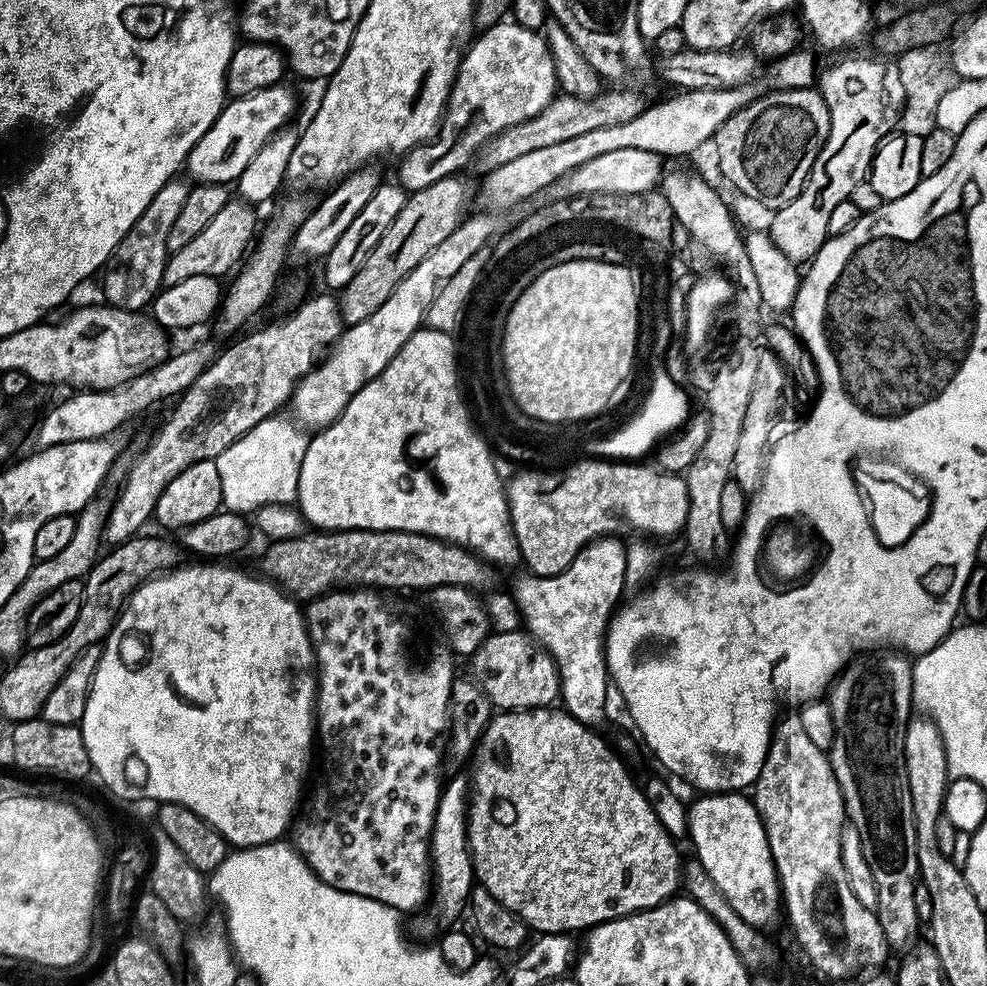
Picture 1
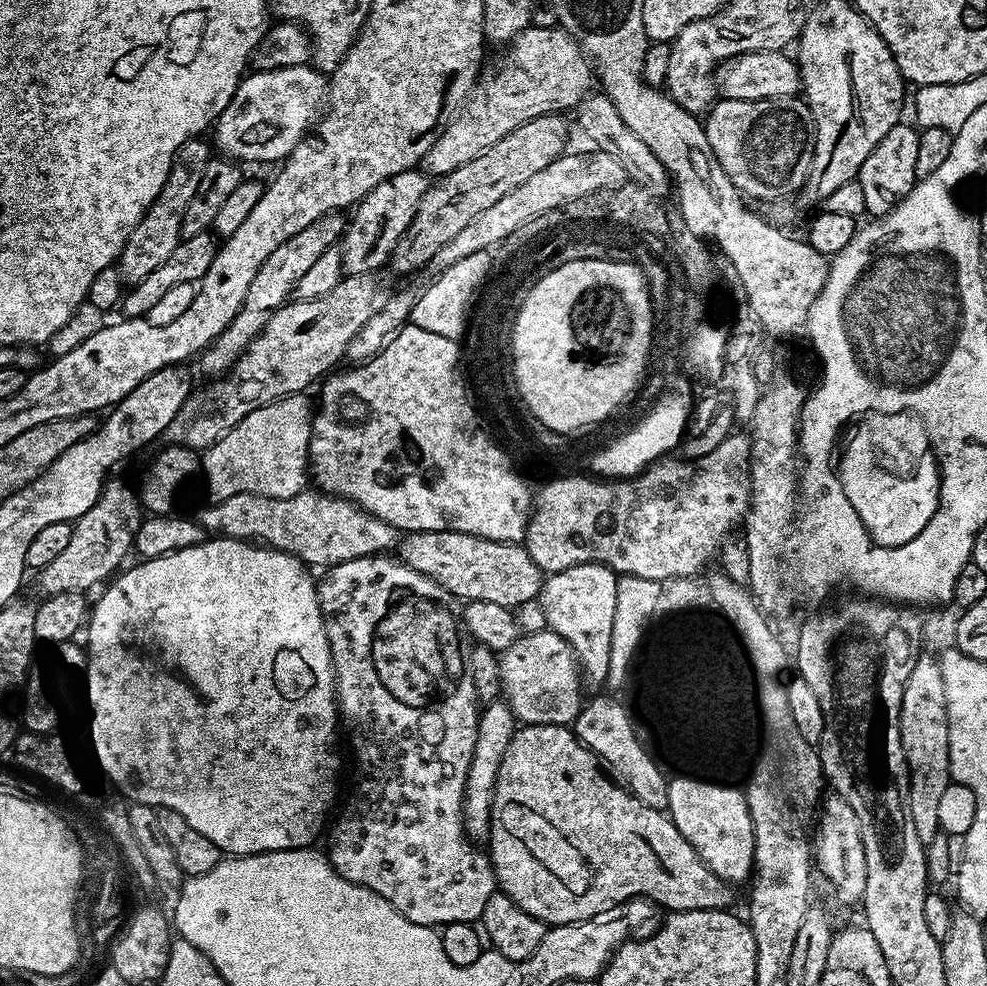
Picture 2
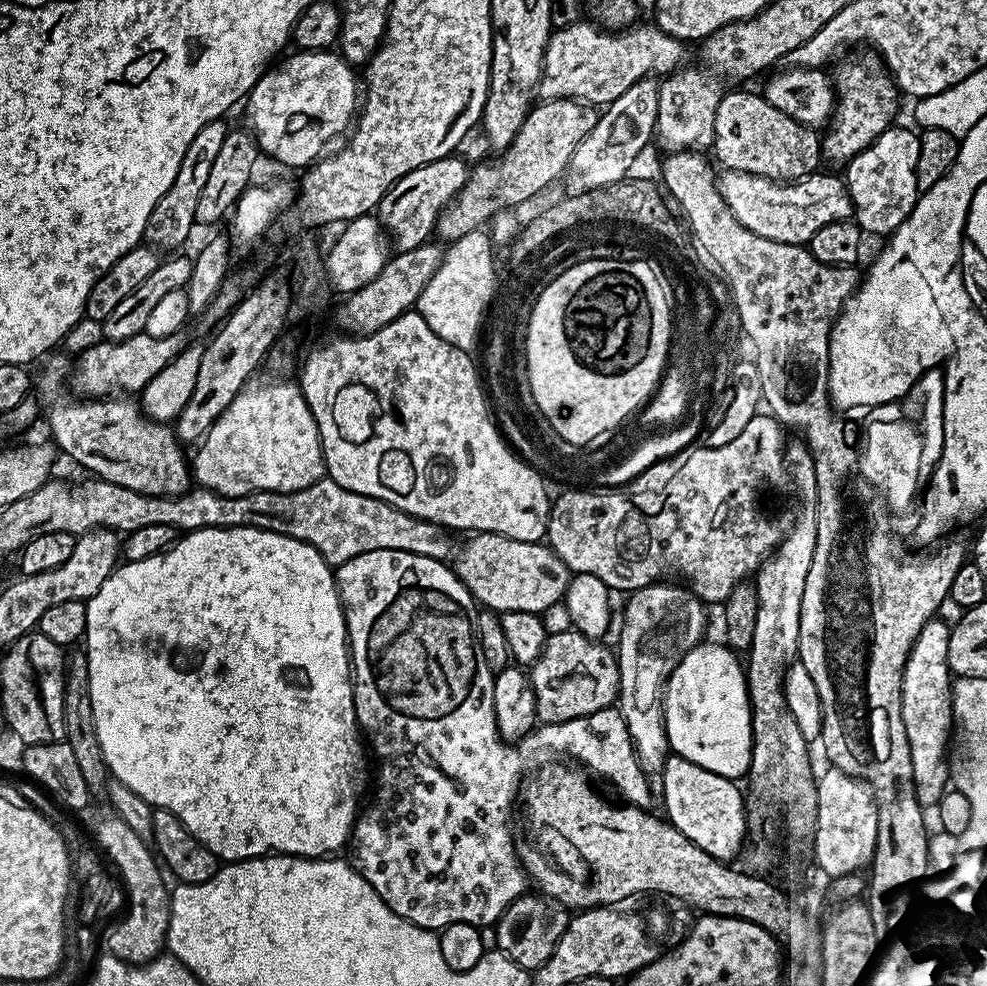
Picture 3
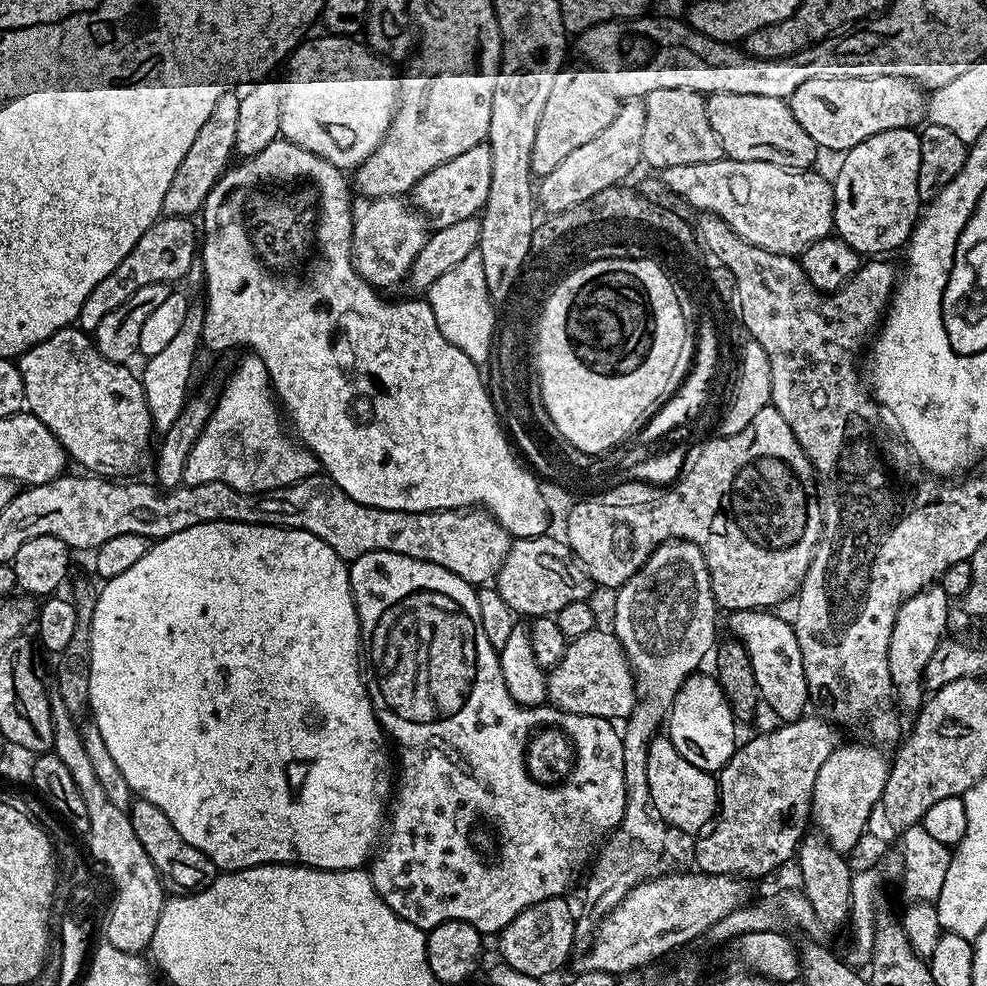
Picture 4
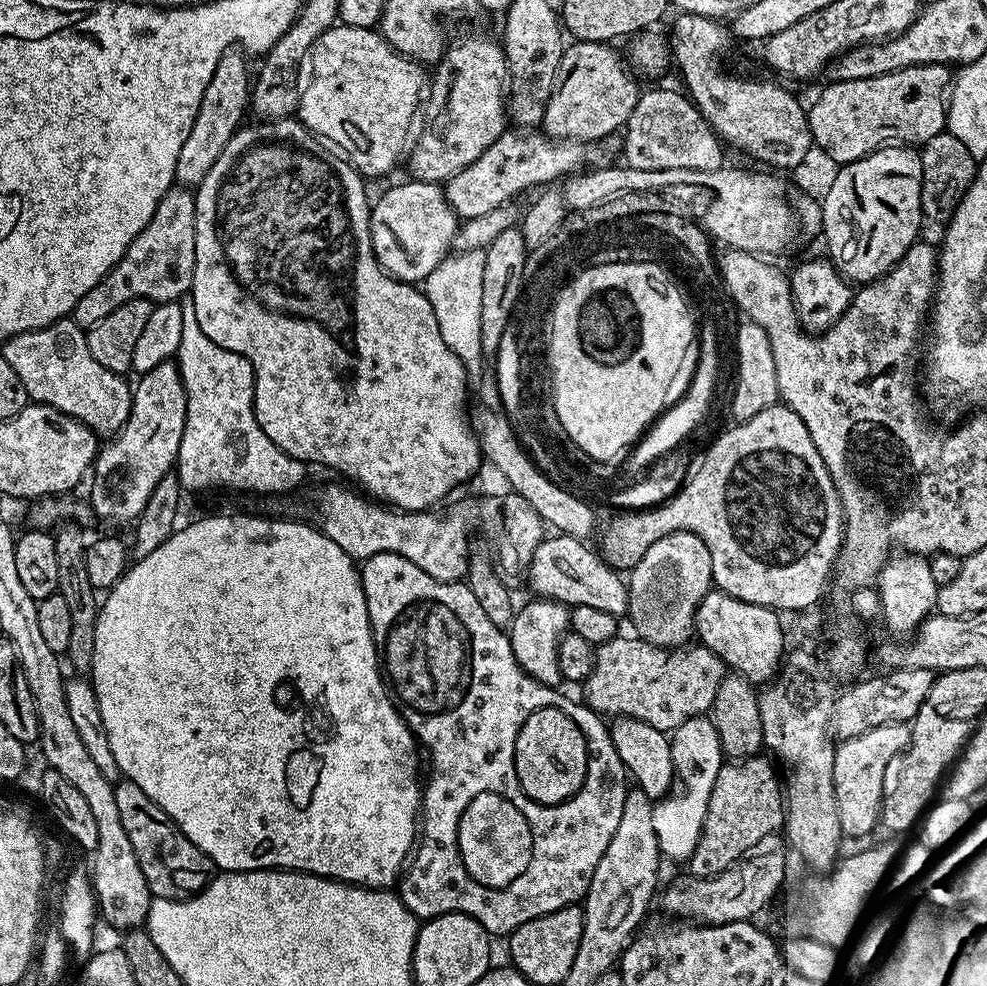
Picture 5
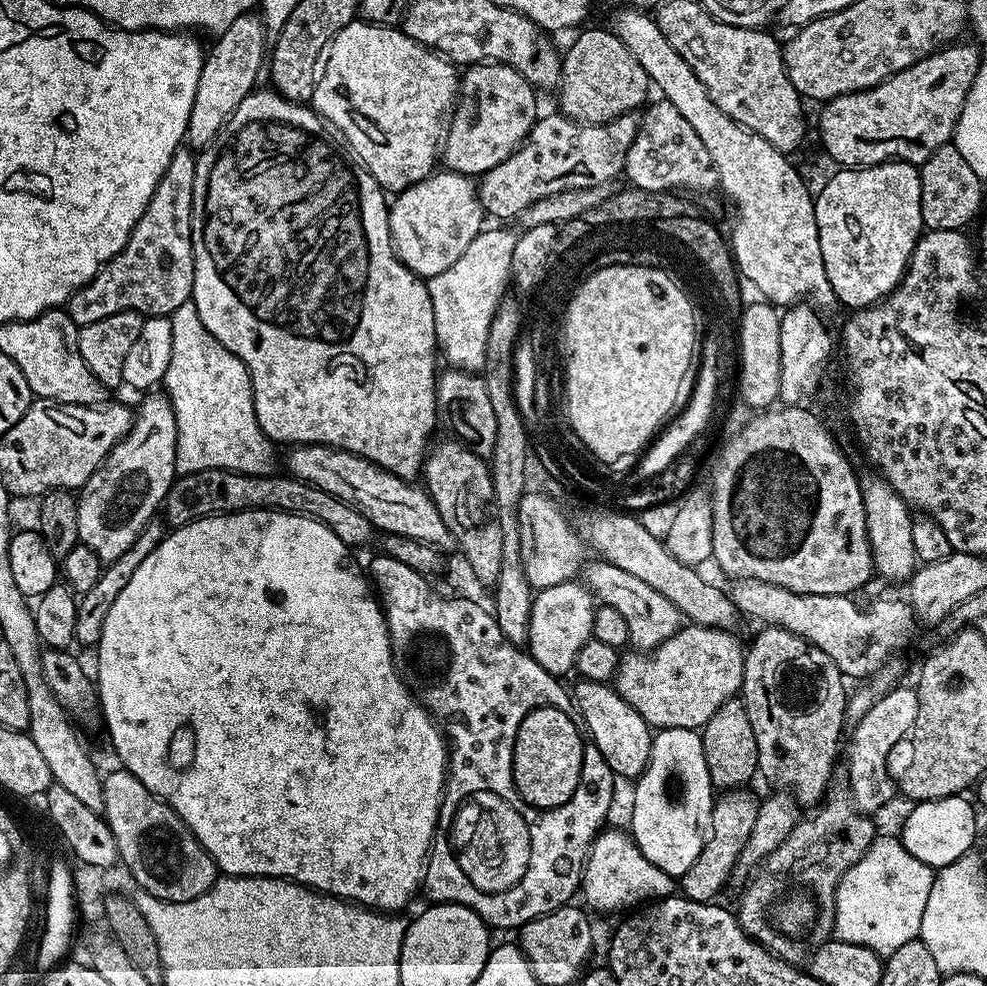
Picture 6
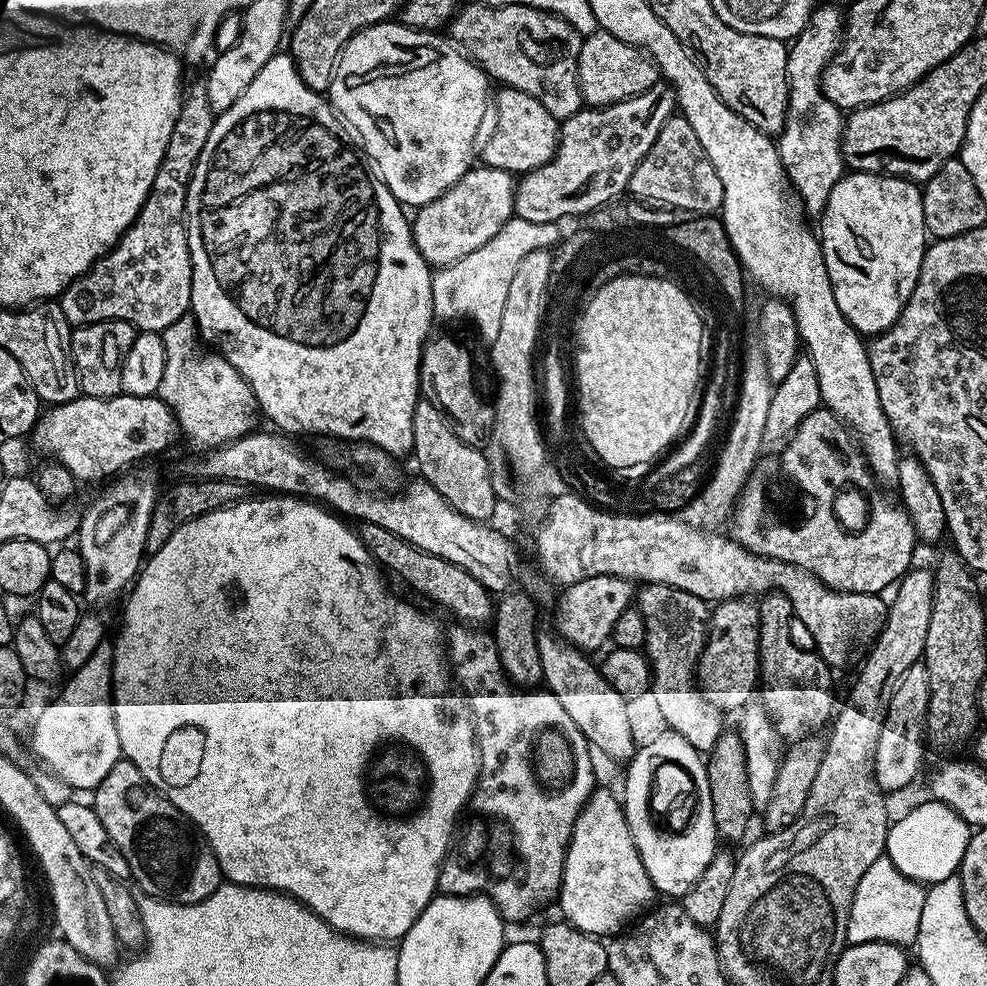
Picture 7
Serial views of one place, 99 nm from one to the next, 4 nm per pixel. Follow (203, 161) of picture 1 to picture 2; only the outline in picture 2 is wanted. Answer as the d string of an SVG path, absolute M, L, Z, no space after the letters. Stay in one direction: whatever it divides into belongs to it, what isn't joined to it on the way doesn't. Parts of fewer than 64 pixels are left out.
M308 64L265 72L249 71L236 87L234 98L230 98L226 110L222 110L216 119L216 144L224 151L221 153L225 157L236 162L283 162L288 159L294 146L298 146L300 139L309 135L325 96L325 73Z

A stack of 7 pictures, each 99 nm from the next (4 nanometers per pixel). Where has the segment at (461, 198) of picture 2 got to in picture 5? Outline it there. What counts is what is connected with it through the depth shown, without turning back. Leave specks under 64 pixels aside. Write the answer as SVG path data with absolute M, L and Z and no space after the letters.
M585 40L565 47L564 57L558 66L559 80L548 100L542 125L543 131L552 139L600 142L619 133L627 125L642 88L636 85L635 75L628 76L625 57L621 53L620 57L612 48L608 42L599 44Z

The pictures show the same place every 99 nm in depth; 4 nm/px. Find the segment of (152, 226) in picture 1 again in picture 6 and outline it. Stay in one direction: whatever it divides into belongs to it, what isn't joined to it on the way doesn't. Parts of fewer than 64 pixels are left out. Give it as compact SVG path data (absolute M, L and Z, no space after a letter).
M245 14L234 18L228 29L219 33L215 40L216 45L207 49L202 74L198 74L198 90L194 94L194 106L188 119L186 140L196 150L211 145L234 110L238 110L240 103L257 87L260 67L266 64L266 33L263 19L259 15Z

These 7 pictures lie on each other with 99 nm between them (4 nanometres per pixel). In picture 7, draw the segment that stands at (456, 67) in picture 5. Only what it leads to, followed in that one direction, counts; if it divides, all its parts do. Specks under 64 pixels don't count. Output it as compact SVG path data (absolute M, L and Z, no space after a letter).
M507 86L499 89L501 92L494 96L494 116L496 112L496 129L492 137L482 144L482 160L485 165L511 174L533 172L541 168L556 152L560 142L560 124L530 94L517 88Z

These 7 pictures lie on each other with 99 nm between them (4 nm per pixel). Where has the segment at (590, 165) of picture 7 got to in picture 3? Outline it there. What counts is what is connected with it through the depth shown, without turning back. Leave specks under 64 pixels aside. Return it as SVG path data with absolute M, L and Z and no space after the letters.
M456 154L444 156L426 166L418 166L418 170L410 170L410 174L398 178L398 182L386 190L378 205L378 219L391 243L396 243L396 252L414 250L429 243L440 211L456 198L468 181L469 165L464 165L458 157Z

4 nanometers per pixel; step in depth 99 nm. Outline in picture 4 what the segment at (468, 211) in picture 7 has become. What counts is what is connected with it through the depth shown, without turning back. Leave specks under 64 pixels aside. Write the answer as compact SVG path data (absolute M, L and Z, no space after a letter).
M377 197L367 204L353 221L353 260L364 281L378 290L385 290L407 277L410 266L427 240L428 222L422 212L401 197Z

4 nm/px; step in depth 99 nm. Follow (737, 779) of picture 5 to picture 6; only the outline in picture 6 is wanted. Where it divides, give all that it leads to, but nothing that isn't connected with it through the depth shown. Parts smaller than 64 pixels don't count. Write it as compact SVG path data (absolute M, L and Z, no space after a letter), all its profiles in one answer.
M728 790L724 796L712 805L710 835L704 841L704 849L698 854L694 866L686 870L678 878L678 888L687 900L707 904L715 901L716 896L724 888L724 883L732 880L732 871L740 860L740 851L746 846L750 834L754 830L754 822L758 811L757 801L752 801L748 790Z

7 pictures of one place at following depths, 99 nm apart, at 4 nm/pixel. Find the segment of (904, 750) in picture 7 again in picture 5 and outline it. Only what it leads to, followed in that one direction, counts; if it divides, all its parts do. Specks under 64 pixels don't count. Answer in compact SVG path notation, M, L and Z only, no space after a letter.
M892 722L843 739L837 745L834 758L835 801L838 804L840 830L845 837L862 836L878 824L885 772L910 740L911 727L907 723Z

